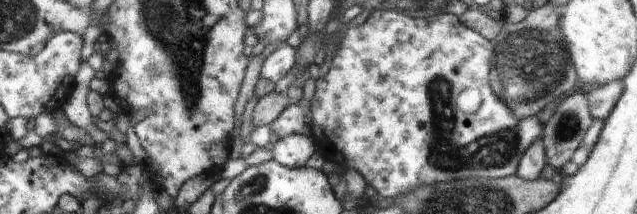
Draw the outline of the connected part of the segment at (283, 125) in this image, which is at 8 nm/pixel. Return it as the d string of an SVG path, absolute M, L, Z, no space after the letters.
M307 79L307 83L303 87L303 98L299 103L294 105L290 104L284 111L277 117L270 125L271 132L275 132L279 138L286 137L292 134L304 134L305 136L310 135L310 106L312 98L314 97L314 79Z

